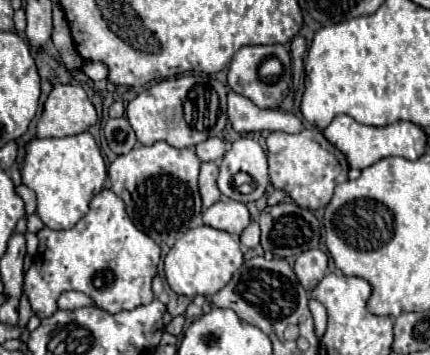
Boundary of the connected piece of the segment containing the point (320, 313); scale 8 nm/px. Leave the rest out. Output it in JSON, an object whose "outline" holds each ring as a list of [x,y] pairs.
{"outline":[[[310,301],[310,311],[312,311],[314,323],[316,323],[316,337],[322,339],[322,335],[326,331],[326,309],[318,301]]]}

